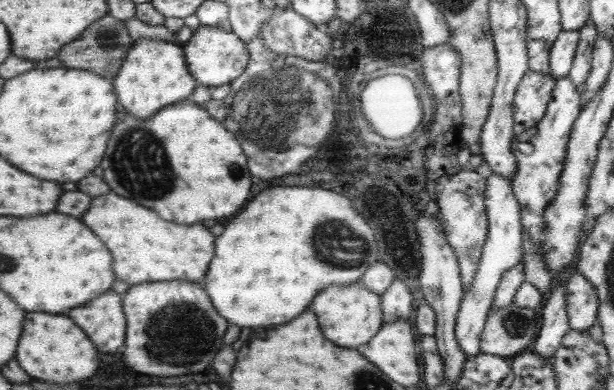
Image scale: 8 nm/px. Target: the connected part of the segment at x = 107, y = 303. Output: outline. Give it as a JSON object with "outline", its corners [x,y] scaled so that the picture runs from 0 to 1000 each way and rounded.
{"outline":[[[184,746],[112,797],[112,813],[168,905],[187,905],[204,879],[205,815],[197,762]]]}

